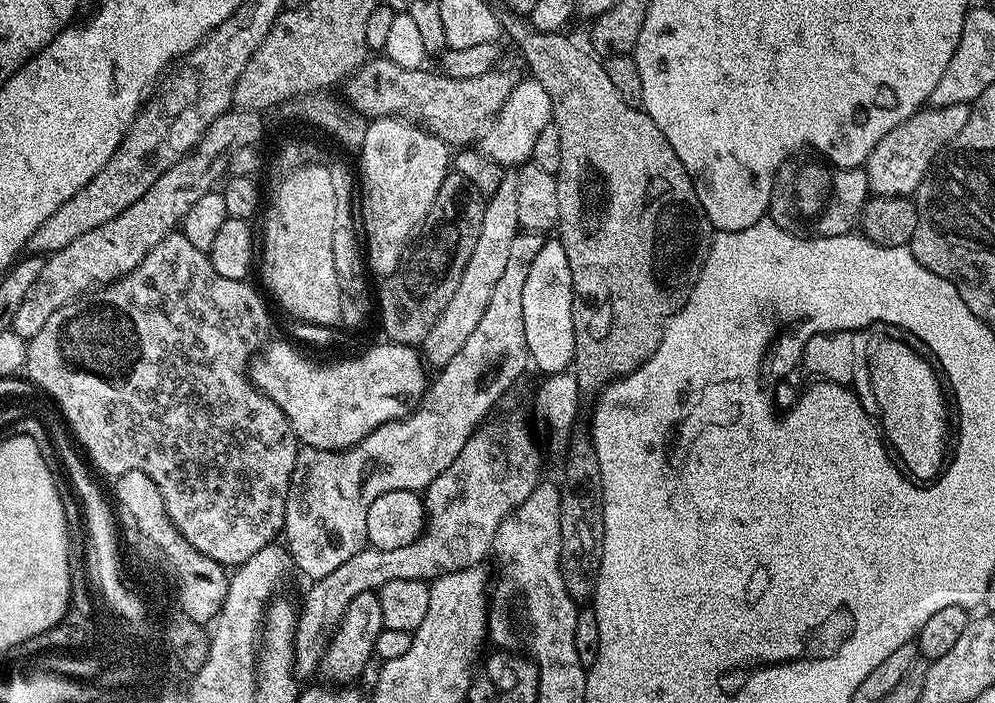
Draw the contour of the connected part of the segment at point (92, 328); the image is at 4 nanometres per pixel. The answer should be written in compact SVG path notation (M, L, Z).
M177 230L162 238L162 242L158 242L158 246L154 246L154 250L150 250L150 254L142 258L133 272L128 272L120 280L105 284L83 298L72 300L62 306L62 310L54 310L54 314L50 314L50 319L42 325L42 330L38 330L38 334L27 341L27 379L35 387L37 384L46 395L52 396L53 402L60 407L65 422L72 427L71 435L86 453L91 467L97 473L105 472L109 478L126 474L126 470L142 470L142 474L150 474L150 478L154 478L154 486L162 490L162 502L166 502L170 522L174 522L182 538L186 538L186 542L190 542L194 550L206 554L206 558L214 558L214 562L225 566L245 564L247 560L254 558L254 554L258 554L258 550L273 543L283 533L286 498L298 451L298 441L286 414L278 410L276 401L258 391L250 379L252 357L270 340L268 308L264 305L263 298L250 285L248 280L222 278L222 274L214 270L207 252L186 242L183 231Z

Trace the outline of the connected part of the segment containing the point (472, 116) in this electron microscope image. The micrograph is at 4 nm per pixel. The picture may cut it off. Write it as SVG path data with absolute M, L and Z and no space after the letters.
M387 58L379 59L369 59L348 77L346 101L350 107L372 120L381 120L383 116L407 118L419 127L428 129L442 143L449 146L471 145L481 135L485 125L500 111L500 107L506 102L506 98L510 98L514 86L518 83L517 77L512 77L508 72L500 72L501 70L478 74L478 78L450 78L440 70L427 72L427 67L424 66L407 68L406 66L398 66L398 62L390 62Z

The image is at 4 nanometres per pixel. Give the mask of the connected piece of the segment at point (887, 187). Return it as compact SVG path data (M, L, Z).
M954 104L934 108L925 106L915 112L906 122L894 126L878 146L868 156L866 171L869 189L878 196L911 197L920 189L920 183L936 163L941 152L948 143L958 138L958 130L966 126L966 118L970 118L971 107L966 104Z

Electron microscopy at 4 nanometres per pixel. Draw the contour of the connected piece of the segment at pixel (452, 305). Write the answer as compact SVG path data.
M505 171L498 182L498 190L492 192L484 205L482 214L482 230L478 230L478 242L474 242L474 250L470 253L470 262L466 262L466 270L462 270L462 282L458 282L458 290L454 290L454 298L446 305L446 310L438 318L438 322L426 334L422 342L422 356L433 369L439 370L462 350L466 338L478 327L482 314L486 314L486 306L492 297L494 286L498 282L508 261L510 242L522 231L518 222L518 178L516 172Z

